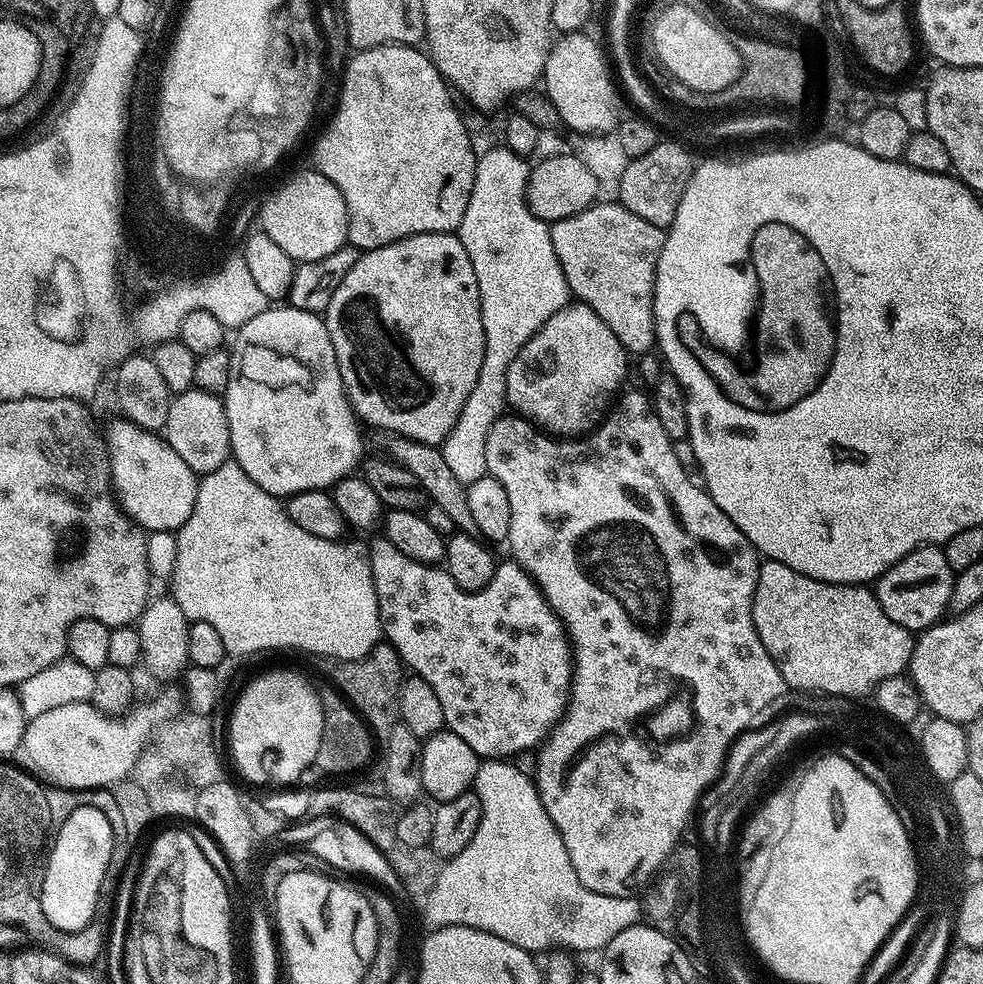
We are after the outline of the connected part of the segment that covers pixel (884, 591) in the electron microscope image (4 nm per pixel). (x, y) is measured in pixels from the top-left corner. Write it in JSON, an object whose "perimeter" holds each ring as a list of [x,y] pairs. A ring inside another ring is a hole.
{"perimeter":[[[926,544],[890,565],[875,581],[874,591],[890,622],[898,622],[898,626],[906,631],[919,634],[945,619],[952,603],[952,587],[955,585],[956,573],[952,571],[950,562],[946,562],[943,547]]]}

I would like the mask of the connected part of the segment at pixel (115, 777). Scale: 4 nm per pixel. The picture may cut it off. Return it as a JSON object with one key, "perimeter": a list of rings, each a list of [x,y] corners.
{"perimeter":[[[91,702],[54,706],[46,710],[46,714],[33,716],[25,723],[23,755],[28,755],[31,767],[53,785],[107,789],[133,775],[135,762],[142,751],[141,742],[132,737],[133,729],[120,719],[119,715],[104,712]]]}

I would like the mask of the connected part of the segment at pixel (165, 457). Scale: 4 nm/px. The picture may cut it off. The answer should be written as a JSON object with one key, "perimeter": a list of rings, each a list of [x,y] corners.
{"perimeter":[[[116,418],[109,428],[106,428],[106,439],[110,445],[110,455],[112,457],[112,482],[114,485],[114,491],[124,509],[125,512],[131,516],[132,521],[135,524],[139,524],[145,531],[151,532],[176,532],[186,522],[186,518],[190,518],[190,514],[194,510],[194,502],[196,501],[196,486],[198,483],[197,473],[190,470],[190,466],[186,466],[186,462],[182,462],[182,458],[178,458],[178,454],[174,454],[174,450],[167,444],[163,438],[163,435],[147,432],[144,428],[140,428],[137,424],[132,424],[126,419]]]}

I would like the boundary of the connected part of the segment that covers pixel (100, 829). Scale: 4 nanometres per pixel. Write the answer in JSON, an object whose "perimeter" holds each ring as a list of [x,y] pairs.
{"perimeter":[[[86,805],[74,810],[58,828],[55,836],[42,868],[38,895],[42,914],[46,914],[46,918],[58,926],[58,930],[73,932],[89,924],[95,914],[99,886],[110,863],[113,844],[111,826],[102,810]]]}

